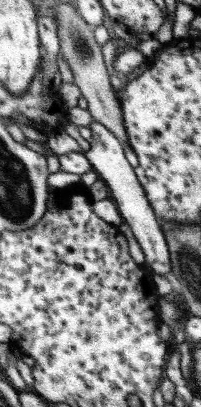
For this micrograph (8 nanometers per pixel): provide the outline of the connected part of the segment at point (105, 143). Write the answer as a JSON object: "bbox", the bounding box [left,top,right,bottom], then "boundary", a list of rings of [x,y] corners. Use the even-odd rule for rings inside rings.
{"bbox":[82,118,172,280],"boundary":[[[92,118],[90,120],[92,120],[92,123],[88,126],[91,132],[91,141],[88,142],[89,150],[84,151],[82,156],[91,164],[91,170],[95,172],[97,178],[105,184],[109,192],[108,197],[117,208],[122,222],[130,227],[143,252],[145,258],[143,265],[151,268],[151,274],[164,275],[172,280],[169,252],[164,233],[159,222],[155,219],[152,207],[146,198],[144,189],[138,182],[137,176],[134,174],[133,168],[128,165],[124,157],[119,140],[116,140],[114,135],[107,128],[102,127],[100,123]]]}

